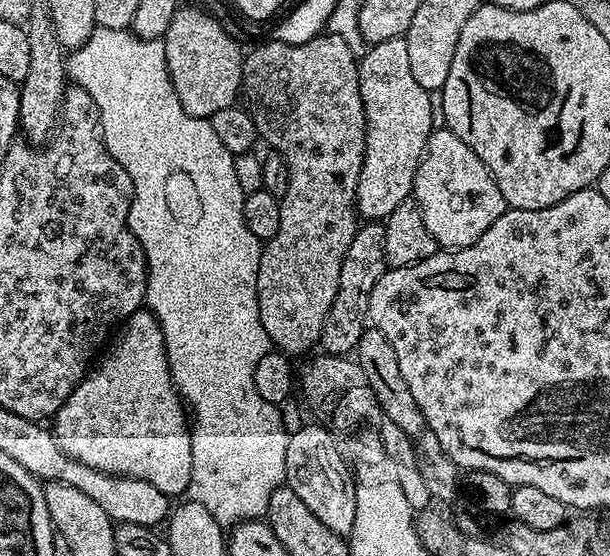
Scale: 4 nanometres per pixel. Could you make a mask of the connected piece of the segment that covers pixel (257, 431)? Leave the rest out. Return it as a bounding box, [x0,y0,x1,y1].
[66,27,289,528]

